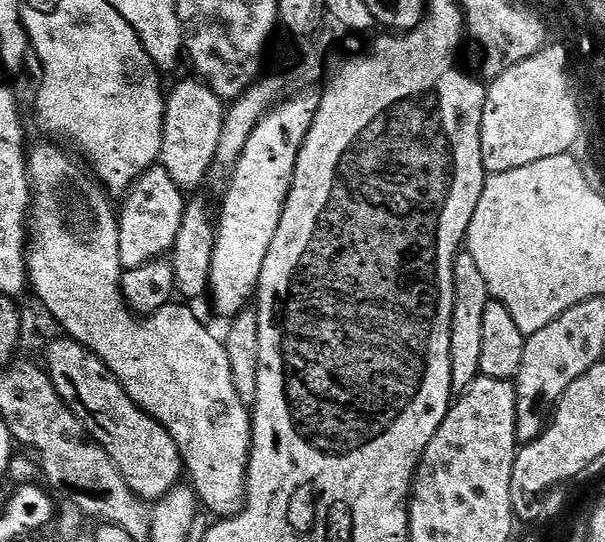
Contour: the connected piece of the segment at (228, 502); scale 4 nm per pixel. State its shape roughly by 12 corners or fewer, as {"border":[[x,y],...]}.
{"border":[[59,143],[28,152],[28,279],[235,516],[249,405],[184,302],[124,301],[117,209]]}

